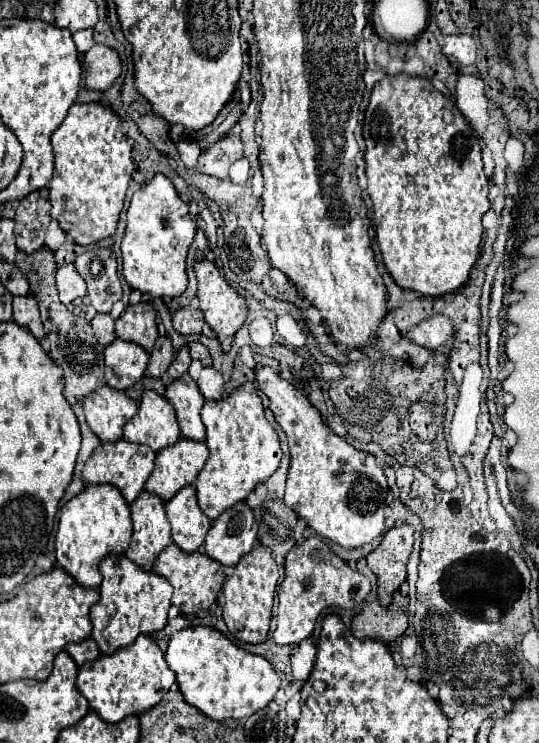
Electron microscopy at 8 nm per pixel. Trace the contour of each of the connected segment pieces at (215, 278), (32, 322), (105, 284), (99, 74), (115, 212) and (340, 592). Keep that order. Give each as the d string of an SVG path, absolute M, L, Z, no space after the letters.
M197 261L195 263L195 275L197 275L197 281L199 281L199 291L197 291L197 297L201 301L201 311L205 315L205 321L209 323L209 327L217 333L219 341L221 341L221 347L223 351L227 353L231 349L231 341L233 341L233 335L237 333L237 329L243 325L245 317L247 317L247 305L245 305L245 299L231 287L223 281L223 277L219 275L217 267L213 261Z
M33 295L13 297L13 321L27 327L37 339L45 337L41 317L39 317L39 303L37 299L33 299Z
M91 249L75 259L79 275L87 283L89 305L97 313L109 313L111 305L121 299L123 289L117 277L117 259L111 249Z
M93 45L83 55L83 69L85 69L85 85L89 89L105 91L121 75L121 59L117 51L111 47Z
M75 103L69 109L65 121L51 135L51 145L55 155L55 173L49 181L49 201L53 205L51 217L57 219L63 231L79 245L89 245L113 235L133 173L131 145L121 133L121 119L113 113L113 109L99 103Z
M311 537L289 551L285 559L285 579L279 589L279 611L277 611L277 629L273 639L277 645L299 645L307 639L313 629L319 613L327 607L341 609L357 609L367 599L371 585L365 575L349 569L345 561L341 561L321 537Z

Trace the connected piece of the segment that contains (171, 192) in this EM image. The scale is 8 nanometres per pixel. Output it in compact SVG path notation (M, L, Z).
M157 173L133 193L127 209L127 229L121 243L125 281L151 297L179 297L187 289L185 259L195 231L197 223L189 213L189 205L179 197L173 183Z

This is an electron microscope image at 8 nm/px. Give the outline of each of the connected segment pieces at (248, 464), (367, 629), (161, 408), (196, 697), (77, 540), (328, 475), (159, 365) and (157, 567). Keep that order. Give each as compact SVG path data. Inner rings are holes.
M253 383L241 385L219 401L205 401L201 419L207 429L205 445L209 447L209 459L195 479L195 489L201 511L215 521L221 511L237 501L245 501L255 485L263 483L279 467L281 447L277 433L263 415L263 403Z
M397 591L389 607L381 607L379 601L367 603L355 615L351 631L357 639L377 639L381 643L391 643L407 631L407 623L407 599Z
M145 391L137 415L123 427L123 437L131 443L149 445L153 451L173 445L181 433L175 419L175 409L155 391Z
M187 627L171 635L165 659L169 669L177 675L185 701L215 721L247 719L267 707L279 691L279 675L265 657L243 651L211 627Z
M87 485L79 495L63 505L59 515L59 529L55 537L55 555L63 567L81 587L99 587L99 563L105 555L125 553L131 541L131 515L121 491L113 485Z
M257 365L255 377L259 383L259 389L269 397L269 409L273 411L277 423L287 435L289 451L291 451L291 465L287 473L287 487L285 487L285 503L291 507L301 519L307 521L311 529L315 529L321 537L345 547L345 549L357 549L363 545L373 543L383 531L385 531L385 499L389 493L387 479L381 471L381 467L375 465L373 455L357 451L353 445L349 445L345 439L335 435L321 419L319 411L311 407L311 403L301 395L289 381L279 379L277 371L271 367Z
M161 335L157 339L153 351L151 351L151 359L149 359L149 365L147 365L149 375L151 377L161 377L169 369L169 365L173 363L173 359L175 359L175 349L173 349L169 337Z
M175 543L165 547L165 551L161 551L157 561L153 563L153 571L157 575L165 575L165 579L169 579L169 583L173 585L175 589L173 605L177 605L181 613L197 613L197 611L209 609L217 601L217 593L221 591L223 581L225 581L221 563L217 563L215 559L209 559L205 553L199 553L199 551L187 553Z

